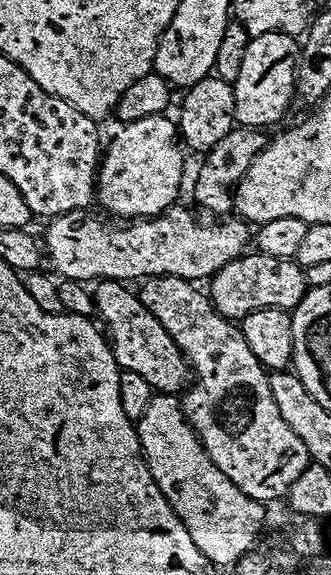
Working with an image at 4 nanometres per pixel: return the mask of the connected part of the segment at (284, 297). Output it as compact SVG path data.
M259 251L243 253L228 261L212 275L208 285L208 294L216 312L231 321L239 321L255 310L270 308L290 311L308 290L307 274L295 260L280 260Z

